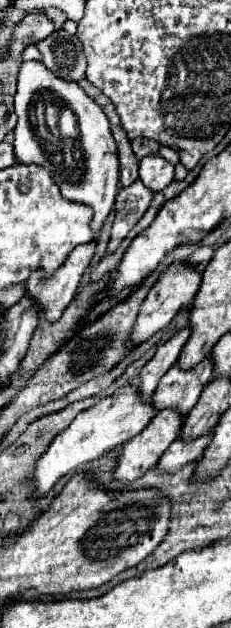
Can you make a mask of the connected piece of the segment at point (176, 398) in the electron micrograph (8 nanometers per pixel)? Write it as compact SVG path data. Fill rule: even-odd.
M205 358L197 366L189 370L181 370L179 366L171 366L169 372L161 378L155 394L153 404L161 408L175 408L187 414L199 400L203 388L213 378L213 362Z

